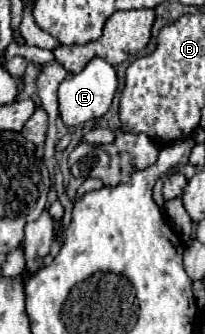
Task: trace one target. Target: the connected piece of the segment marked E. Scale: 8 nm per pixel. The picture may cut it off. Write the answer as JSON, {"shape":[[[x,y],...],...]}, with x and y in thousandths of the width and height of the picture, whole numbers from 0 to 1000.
{"shape":[[[463,171],[424,189],[424,201],[395,219],[346,219],[298,254],[288,254],[288,338],[317,374],[366,380],[385,368],[415,368],[434,356],[473,356],[541,320],[541,302],[571,278],[580,237],[561,219],[561,201],[532,195],[512,177]]]}

